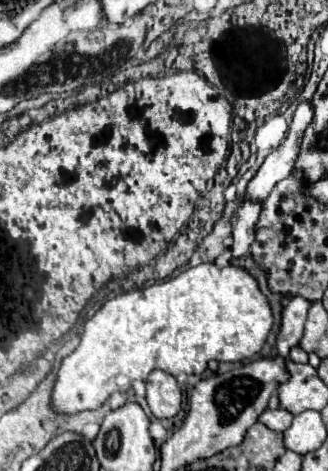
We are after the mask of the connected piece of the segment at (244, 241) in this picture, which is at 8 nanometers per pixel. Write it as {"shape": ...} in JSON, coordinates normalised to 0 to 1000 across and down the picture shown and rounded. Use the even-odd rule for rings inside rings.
{"shape":[[[756,418],[732,427],[713,465],[713,495],[707,495],[713,516],[701,524],[713,546],[738,546],[762,533],[762,516],[774,516],[774,486],[793,448],[799,448],[799,427],[768,427]]]}

